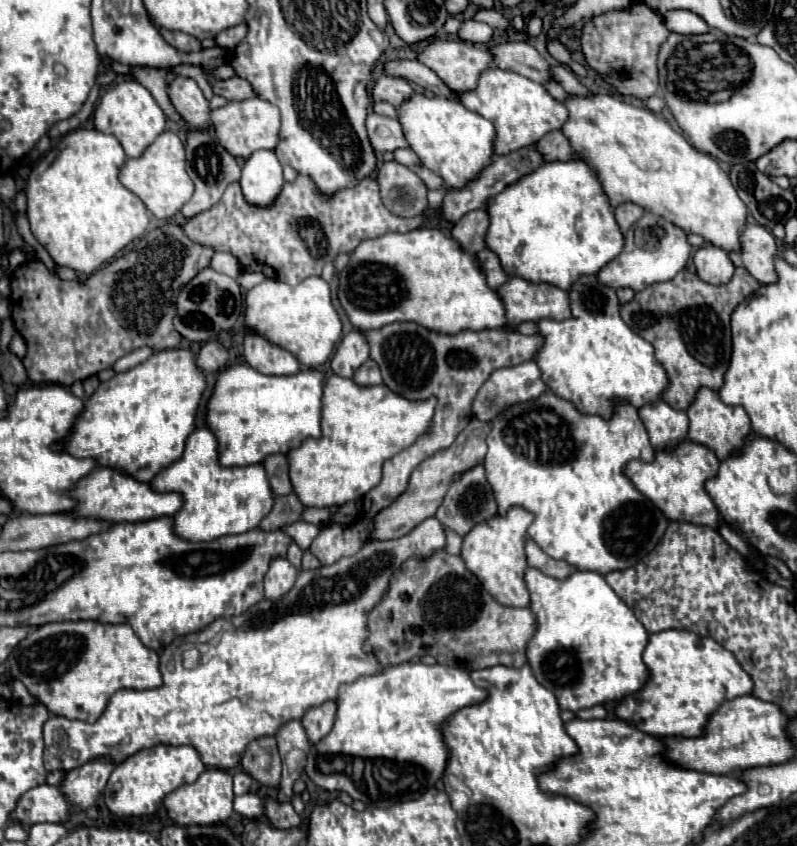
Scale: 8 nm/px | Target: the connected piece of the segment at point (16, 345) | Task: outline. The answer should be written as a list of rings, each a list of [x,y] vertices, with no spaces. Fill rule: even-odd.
[[[15,332],[15,334],[13,334],[13,338],[11,338],[11,342],[9,342],[7,350],[9,350],[11,354],[19,356],[19,358],[23,358],[23,356],[25,356],[25,352],[27,352],[27,346],[25,346],[25,340],[23,340],[23,336],[21,336],[19,332]]]

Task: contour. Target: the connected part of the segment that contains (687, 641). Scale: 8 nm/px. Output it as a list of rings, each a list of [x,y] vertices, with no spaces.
[[[687,630],[657,632],[649,636],[643,658],[651,670],[651,680],[637,694],[619,702],[617,716],[659,738],[703,736],[709,716],[725,700],[753,692],[753,680],[737,658],[709,636],[697,636]]]

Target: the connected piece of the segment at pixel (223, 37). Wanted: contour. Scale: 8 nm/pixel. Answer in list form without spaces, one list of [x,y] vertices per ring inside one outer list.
[[[243,22],[239,26],[233,26],[229,30],[223,30],[215,40],[217,40],[217,46],[227,48],[227,50],[233,50],[245,36],[247,36],[247,24]]]

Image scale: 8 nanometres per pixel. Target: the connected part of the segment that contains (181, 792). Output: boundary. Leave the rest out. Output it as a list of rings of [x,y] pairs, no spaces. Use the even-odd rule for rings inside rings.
[[[207,768],[193,784],[183,784],[163,798],[169,818],[175,824],[217,824],[225,822],[233,814],[233,780],[229,772],[219,768]]]

